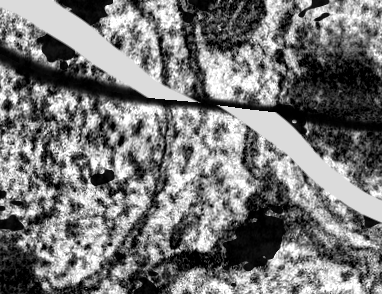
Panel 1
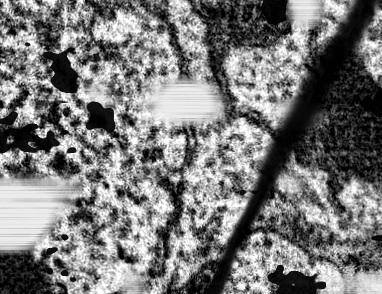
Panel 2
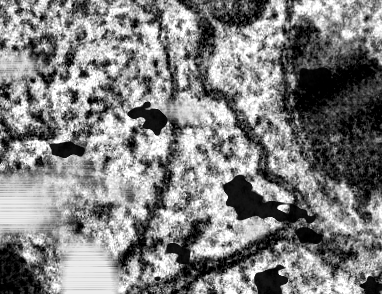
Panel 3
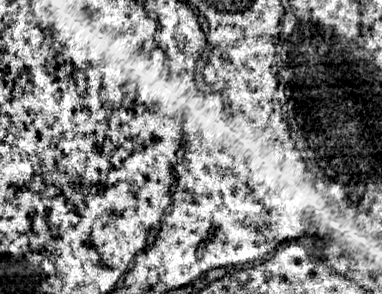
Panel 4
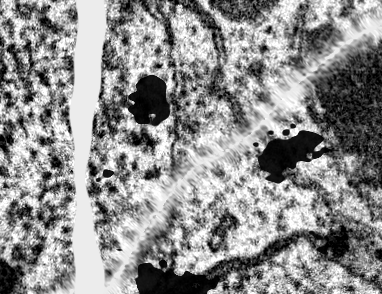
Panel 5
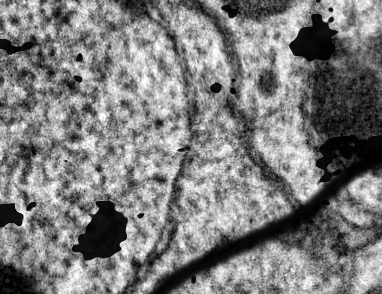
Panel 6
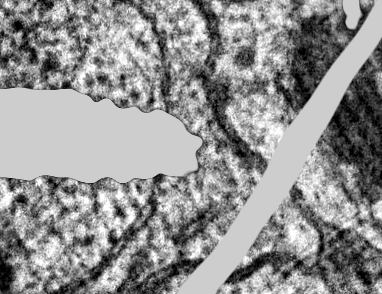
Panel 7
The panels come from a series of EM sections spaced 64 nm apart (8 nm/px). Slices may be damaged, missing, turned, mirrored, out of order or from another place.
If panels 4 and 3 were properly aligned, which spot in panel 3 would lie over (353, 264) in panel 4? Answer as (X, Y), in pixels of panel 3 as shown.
(344, 260)

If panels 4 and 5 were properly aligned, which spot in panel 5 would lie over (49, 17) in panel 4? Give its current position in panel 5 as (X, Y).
(22, 19)

